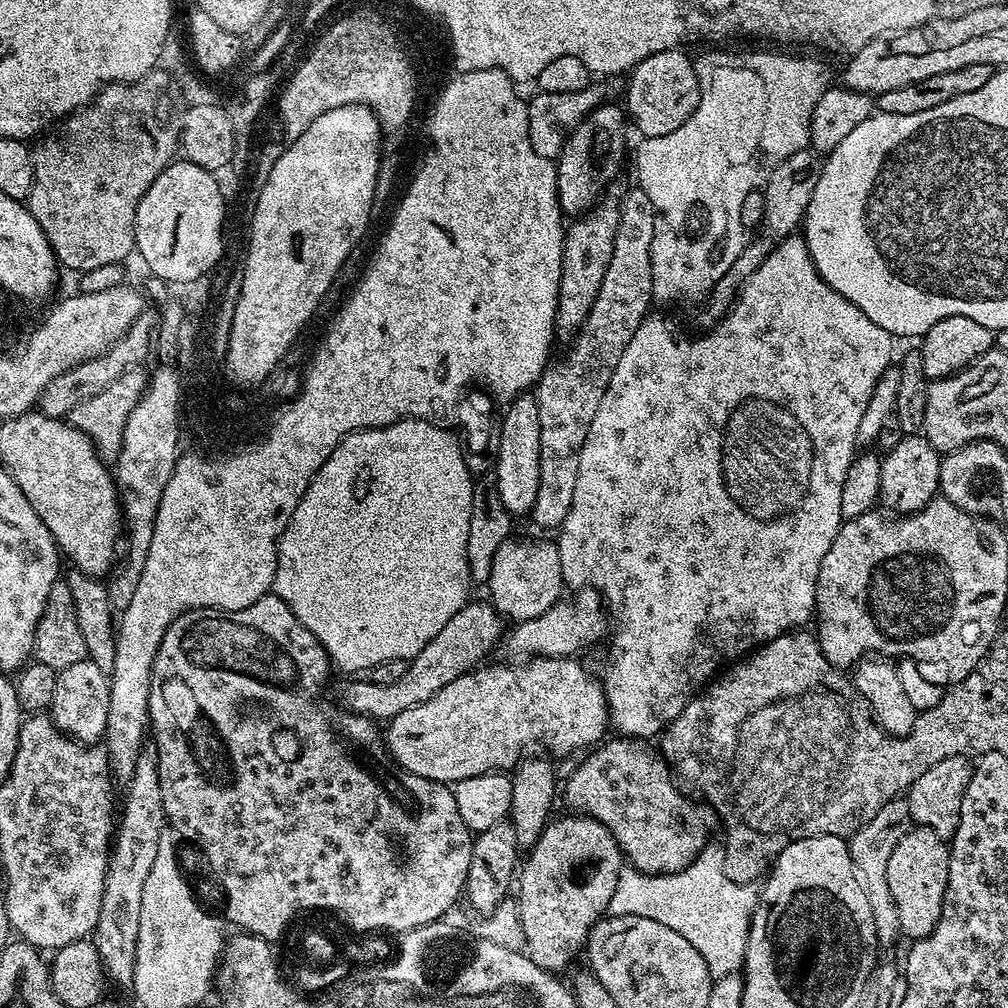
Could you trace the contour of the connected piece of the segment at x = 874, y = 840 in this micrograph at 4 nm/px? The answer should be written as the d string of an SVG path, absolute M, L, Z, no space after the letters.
M891 798L883 801L874 818L860 829L853 831L848 840L848 853L856 871L856 877L866 890L866 898L870 898L870 910L874 914L876 943L881 949L888 948L895 940L901 939L898 910L894 906L894 894L890 894L890 882L886 882L886 866L890 866L890 854L894 854L894 846L898 846L898 842L908 831L911 820L912 815L908 809L907 799Z

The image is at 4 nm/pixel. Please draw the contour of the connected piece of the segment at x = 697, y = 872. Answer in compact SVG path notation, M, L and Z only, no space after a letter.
M705 845L694 862L680 872L645 873L626 868L608 904L614 916L654 918L686 938L707 964L714 978L737 973L744 962L752 913L759 904L759 889L734 883L725 872L725 845Z

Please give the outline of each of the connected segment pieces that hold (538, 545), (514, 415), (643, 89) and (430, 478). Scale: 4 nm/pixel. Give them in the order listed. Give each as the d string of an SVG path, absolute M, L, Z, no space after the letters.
M507 538L498 547L498 552L494 554L493 568L492 572L489 575L488 580L486 581L486 588L490 595L490 603L496 607L497 612L500 613L501 617L507 618L509 621L512 619L512 622L519 622L524 620L536 620L539 615L545 614L546 611L550 610L552 606L556 604L557 601L561 599L562 594L560 591L565 591L566 585L564 583L564 575L562 574L562 562L560 561L560 549L555 543L552 544L548 540L514 540L515 538Z
M521 394L507 401L504 421L498 424L500 445L494 453L494 485L502 506L512 518L527 517L535 505L539 488L540 429L539 406L535 395Z
M680 48L650 54L631 69L628 80L627 113L636 123L641 137L665 136L687 121L699 104L699 82L695 76L693 57Z
M399 420L389 426L389 428L365 428L362 432L352 432L336 447L330 454L330 458L326 458L326 462L316 472L315 478L308 483L306 494L302 498L302 502L298 502L298 506L294 510L294 514L290 518L290 522L286 526L286 530L280 535L280 543L278 545L278 555L276 557L276 578L274 581L275 595L281 596L292 608L292 613L297 616L306 626L306 630L310 630L318 638L321 646L328 651L329 657L333 663L338 662L348 672L360 672L373 668L378 662L386 662L390 658L402 658L403 660L411 660L417 656L422 650L422 646L426 646L426 642L430 642L430 638L434 638L434 634L438 634L438 630L442 630L442 626L446 626L446 622L450 622L450 618L454 618L454 614L458 614L458 610L462 610L464 604L469 603L468 587L473 587L474 581L471 571L467 564L467 535L470 534L470 518L472 506L472 494L474 489L474 476L468 471L467 462L465 460L466 452L460 449L461 441L452 432L447 432L444 426L437 426L425 420Z

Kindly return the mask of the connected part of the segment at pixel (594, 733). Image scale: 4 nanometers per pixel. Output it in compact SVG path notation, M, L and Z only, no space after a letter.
M537 656L514 663L518 664L477 666L442 686L429 700L410 710L402 710L402 714L387 721L386 747L392 759L408 772L455 786L459 780L474 778L483 772L515 769L521 760L533 754L568 756L579 748L591 749L605 739L604 731L609 731L610 721L604 685L576 658Z

